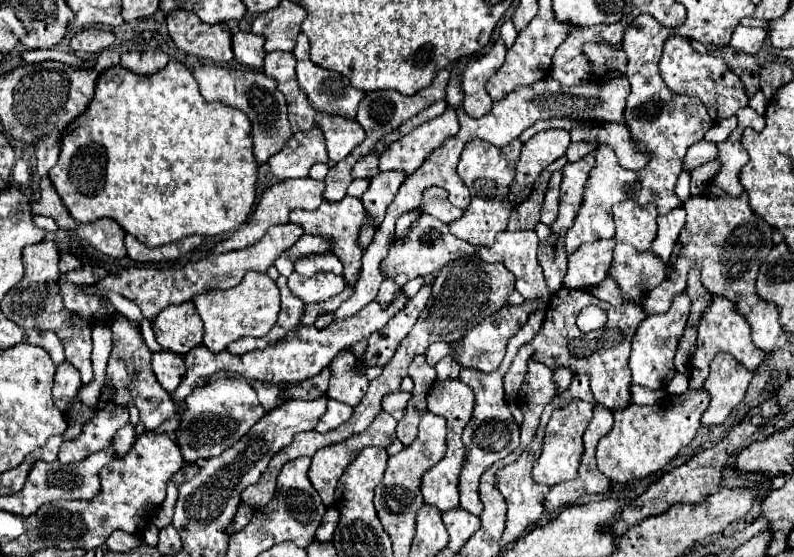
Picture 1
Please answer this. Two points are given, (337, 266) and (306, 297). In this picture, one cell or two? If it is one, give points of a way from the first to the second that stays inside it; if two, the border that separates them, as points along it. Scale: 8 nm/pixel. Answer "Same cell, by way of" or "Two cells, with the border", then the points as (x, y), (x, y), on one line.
Two cells, with the border (295, 272), (308, 278), (322, 272), (344, 276)

